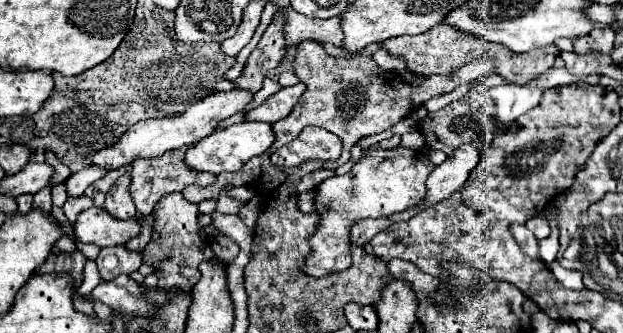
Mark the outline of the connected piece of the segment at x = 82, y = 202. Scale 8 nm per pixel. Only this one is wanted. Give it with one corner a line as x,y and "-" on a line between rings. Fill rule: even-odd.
80,195
80,197
68,197
68,201
64,203
62,209
64,209
64,215
68,217
68,221
74,223
78,213
82,213
84,209
90,209
92,205
94,205
92,199
86,199
86,195

